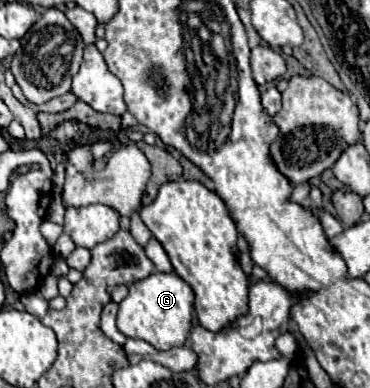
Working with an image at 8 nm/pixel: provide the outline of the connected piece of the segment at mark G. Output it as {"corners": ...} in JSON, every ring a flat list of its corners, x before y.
{"corners":[[155,272,129,286,129,294,119,304,117,328,129,338,141,338,157,350,171,350,187,342,187,334,193,326,193,290,175,272]]}

